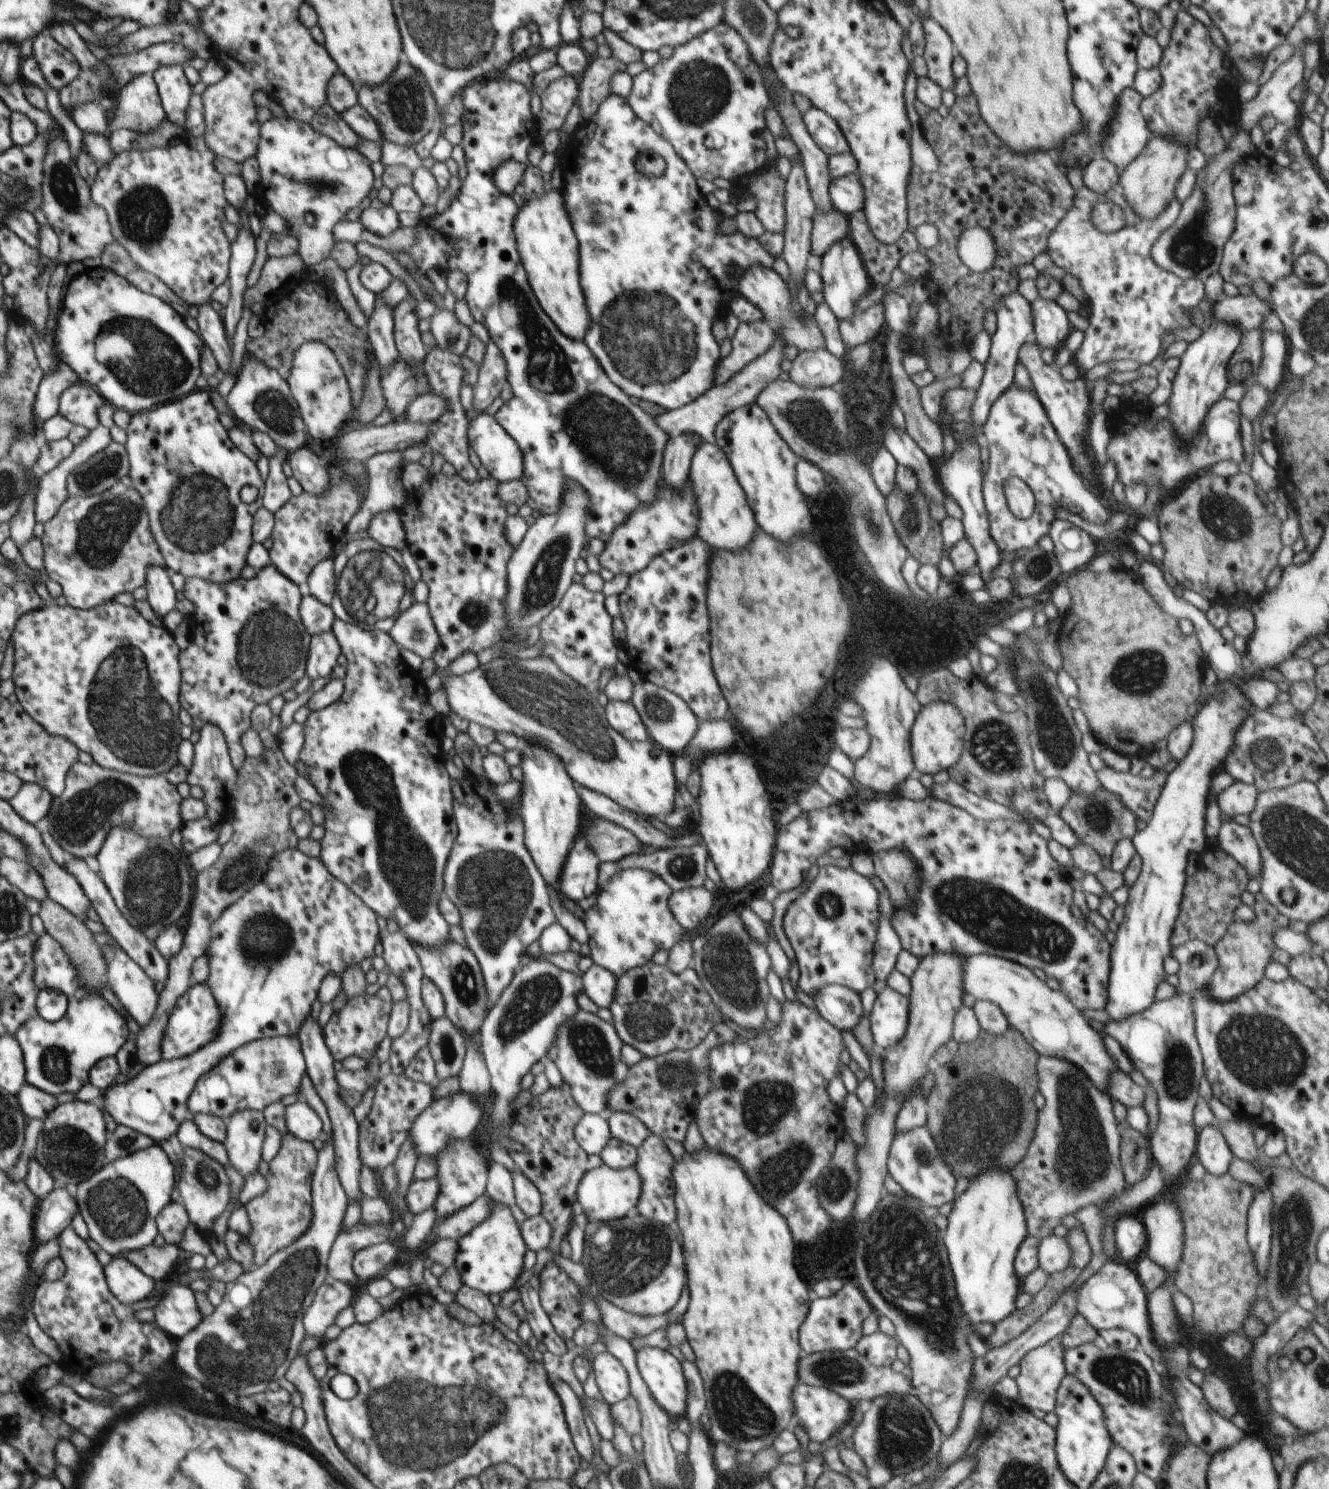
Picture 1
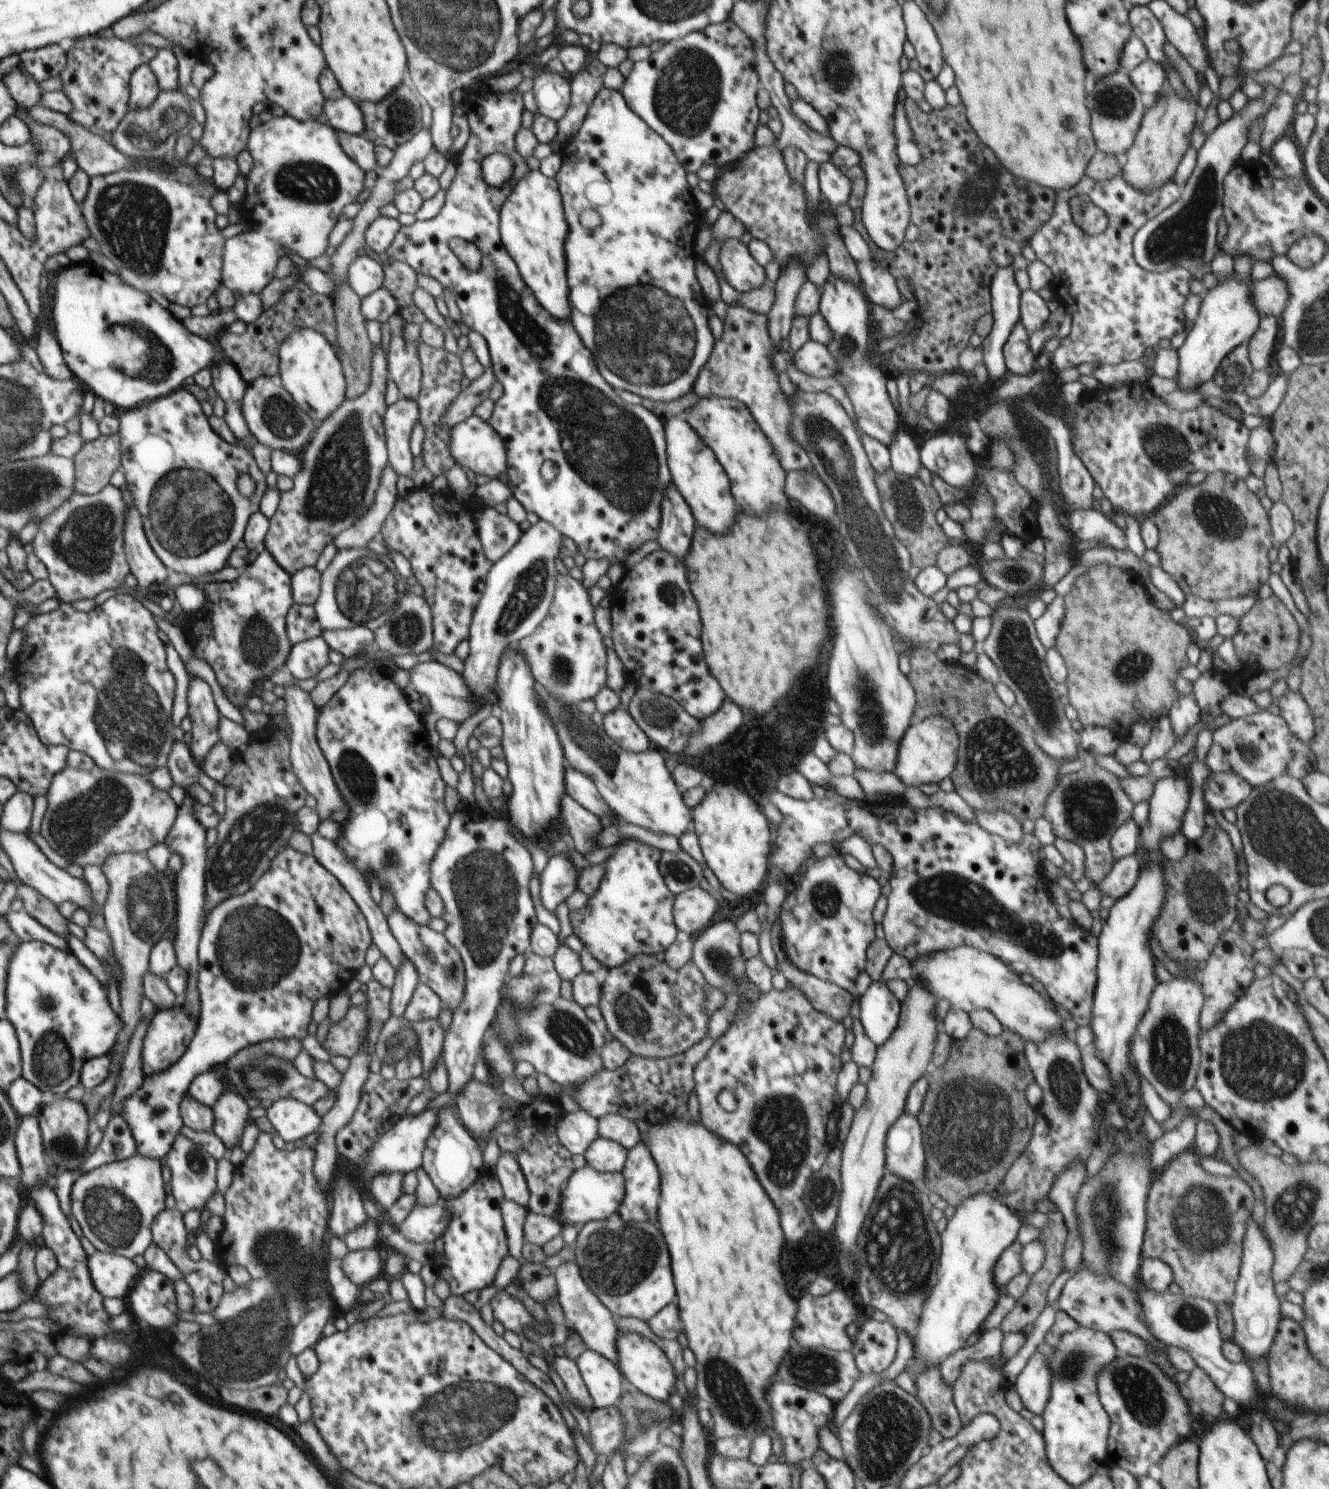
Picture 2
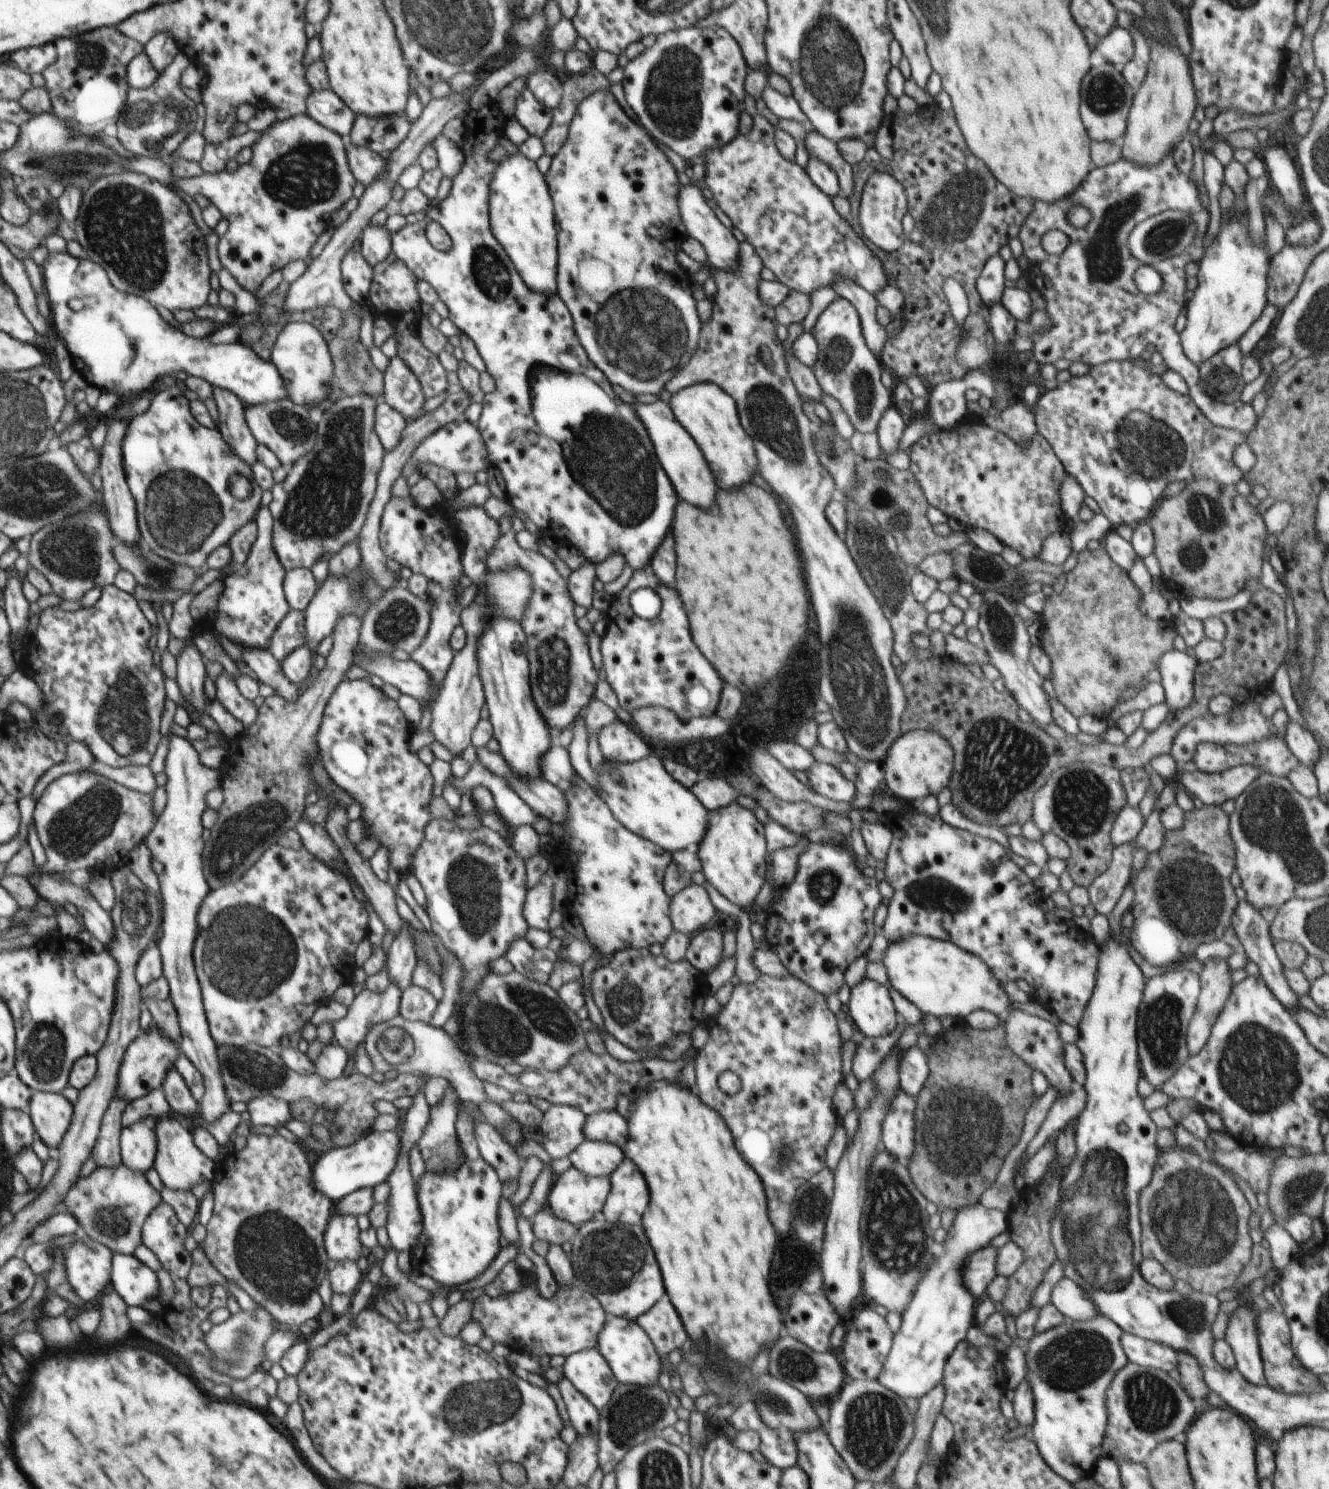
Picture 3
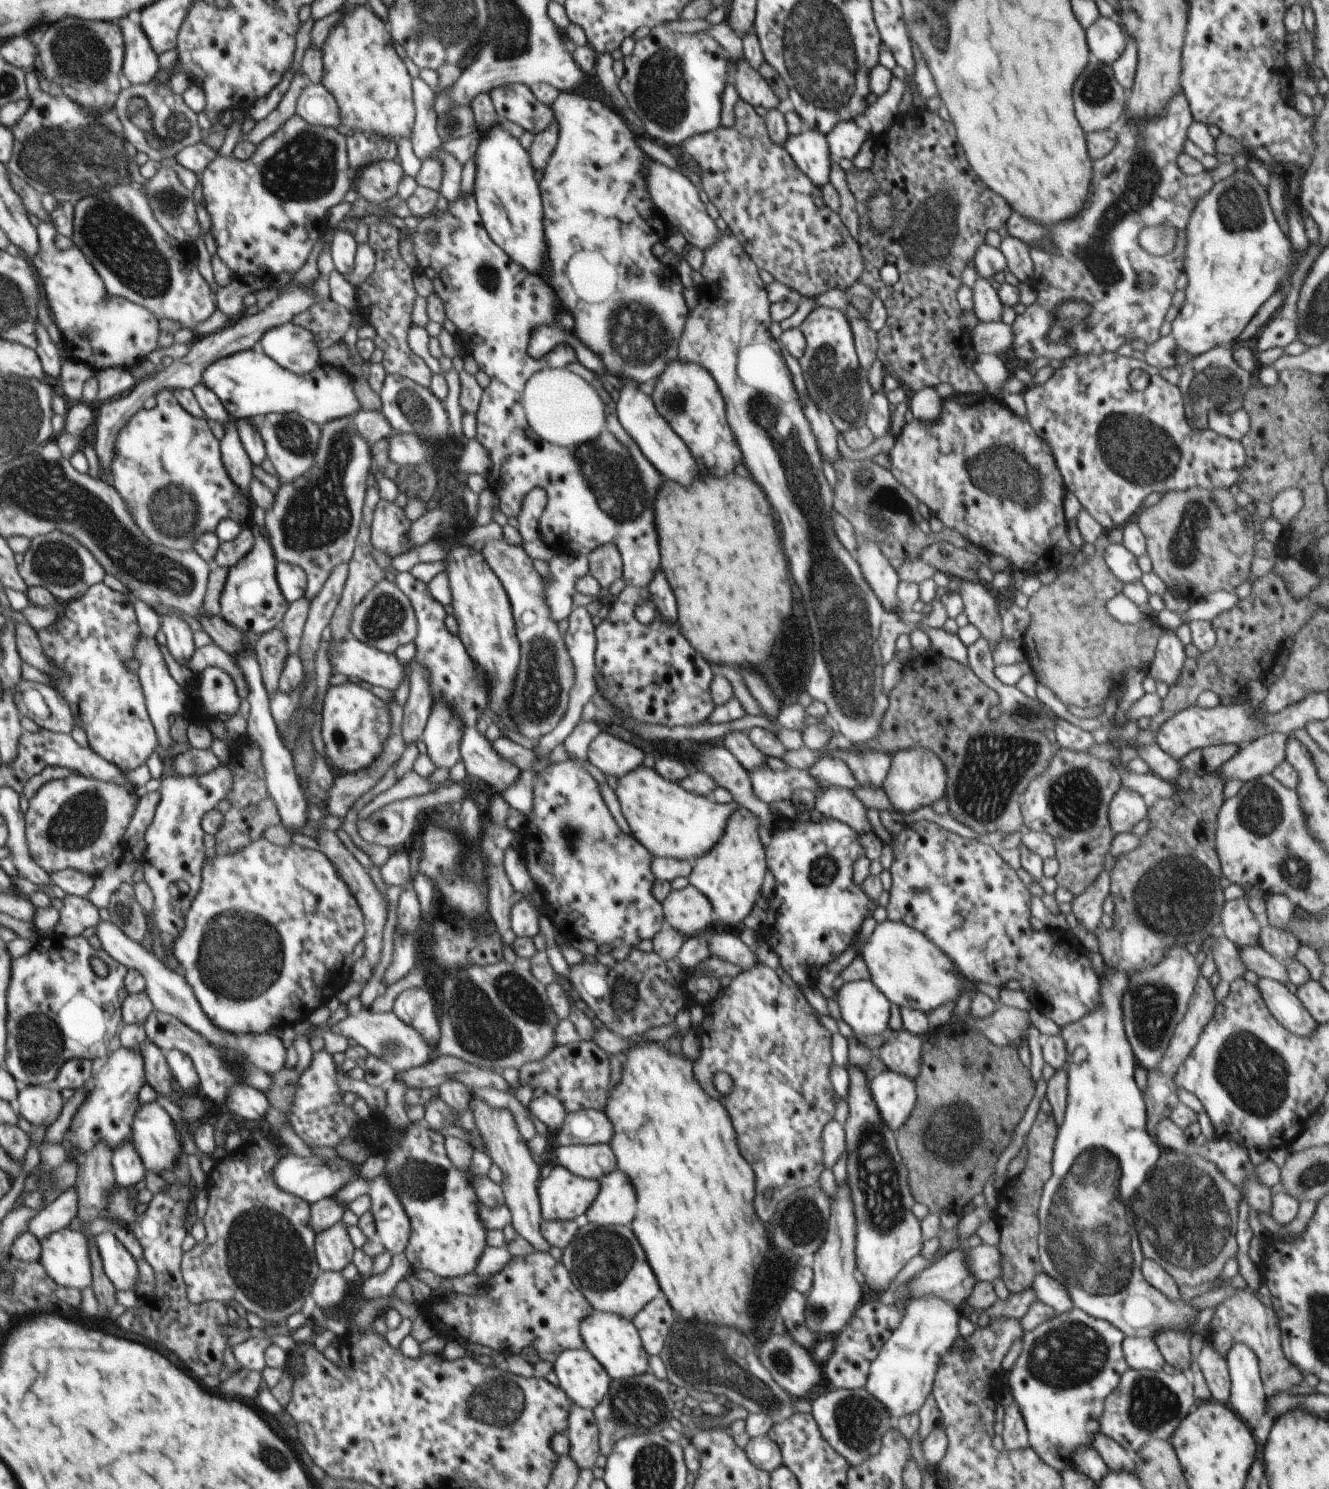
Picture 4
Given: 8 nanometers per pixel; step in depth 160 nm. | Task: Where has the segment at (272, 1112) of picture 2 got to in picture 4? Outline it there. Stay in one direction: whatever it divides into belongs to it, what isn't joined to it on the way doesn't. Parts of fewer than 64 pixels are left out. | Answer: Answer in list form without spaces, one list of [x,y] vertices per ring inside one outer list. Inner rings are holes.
[[[237,1084],[228,1093],[225,1105],[237,1119],[258,1120],[265,1118],[272,1108],[268,1097],[250,1085]]]

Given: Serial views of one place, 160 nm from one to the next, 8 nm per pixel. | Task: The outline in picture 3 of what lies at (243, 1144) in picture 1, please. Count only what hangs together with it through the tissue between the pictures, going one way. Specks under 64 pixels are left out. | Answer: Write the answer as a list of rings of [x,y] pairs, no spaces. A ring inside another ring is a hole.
[[[171,732],[169,736],[168,754],[164,762],[166,774],[166,806],[157,818],[155,829],[146,839],[146,846],[152,854],[152,860],[163,865],[159,875],[159,895],[163,904],[163,932],[157,942],[158,952],[162,958],[162,974],[168,982],[172,1006],[178,1014],[182,1042],[180,1048],[203,1077],[205,1094],[199,1102],[200,1114],[205,1123],[216,1122],[222,1114],[230,1111],[230,1100],[226,1098],[224,1080],[220,1074],[217,1045],[211,1038],[208,1022],[203,1008],[201,990],[196,978],[195,966],[192,960],[194,940],[198,936],[196,914],[200,904],[204,902],[210,888],[203,874],[203,851],[205,842],[202,839],[204,832],[201,818],[207,810],[207,794],[221,786],[221,775],[217,770],[204,767],[198,758],[198,752],[192,748],[190,741]]]

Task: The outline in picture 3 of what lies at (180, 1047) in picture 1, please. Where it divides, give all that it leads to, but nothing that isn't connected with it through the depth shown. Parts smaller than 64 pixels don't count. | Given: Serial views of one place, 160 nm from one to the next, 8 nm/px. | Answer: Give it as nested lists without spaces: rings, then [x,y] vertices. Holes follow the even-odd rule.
[[[152,1025],[146,1032],[142,1032],[139,1039],[136,1039],[129,1048],[126,1048],[126,1054],[122,1058],[118,1078],[116,1078],[115,1096],[132,1102],[148,1095],[152,1089],[163,1087],[168,1072],[175,1067],[179,1057],[178,1046]]]

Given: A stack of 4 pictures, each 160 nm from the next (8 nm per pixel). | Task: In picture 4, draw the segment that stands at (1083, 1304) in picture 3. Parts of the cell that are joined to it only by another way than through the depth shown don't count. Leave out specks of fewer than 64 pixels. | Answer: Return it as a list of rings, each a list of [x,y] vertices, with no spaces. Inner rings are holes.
[[[1042,1272],[1036,1276],[1030,1289],[1035,1290],[1040,1302],[1051,1306],[1057,1314],[1067,1313],[1074,1308],[1069,1290],[1048,1273]]]

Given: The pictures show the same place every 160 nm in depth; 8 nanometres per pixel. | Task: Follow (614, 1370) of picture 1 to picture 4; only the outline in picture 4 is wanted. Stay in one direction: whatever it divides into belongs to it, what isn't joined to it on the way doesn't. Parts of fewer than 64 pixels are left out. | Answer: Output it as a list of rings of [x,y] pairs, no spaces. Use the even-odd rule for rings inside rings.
[[[568,1349],[553,1362],[559,1387],[572,1403],[584,1408],[597,1407],[608,1394],[611,1376],[586,1349]]]

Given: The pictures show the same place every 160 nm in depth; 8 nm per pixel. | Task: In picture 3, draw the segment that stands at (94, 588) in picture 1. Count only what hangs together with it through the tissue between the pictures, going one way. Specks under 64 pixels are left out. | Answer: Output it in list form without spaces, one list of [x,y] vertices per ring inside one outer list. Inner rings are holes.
[[[94,504],[90,512],[76,512],[74,516],[40,528],[40,531],[29,538],[28,568],[44,574],[53,594],[63,600],[80,601],[94,586],[112,585],[114,576],[120,570],[115,552],[112,552],[115,534],[111,532],[110,518],[100,508],[100,504]]]

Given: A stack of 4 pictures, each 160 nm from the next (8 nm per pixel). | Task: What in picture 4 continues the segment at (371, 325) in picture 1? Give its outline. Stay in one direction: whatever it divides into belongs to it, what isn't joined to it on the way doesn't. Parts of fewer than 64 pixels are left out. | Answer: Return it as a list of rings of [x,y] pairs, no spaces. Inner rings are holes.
[[[353,416],[342,417],[336,420],[331,420],[330,422],[324,423],[321,426],[321,435],[318,441],[318,446],[315,452],[314,460],[312,466],[309,468],[309,471],[302,475],[300,478],[296,479],[291,483],[281,483],[275,492],[273,497],[274,502],[270,509],[267,510],[265,514],[265,528],[268,531],[270,536],[269,541],[271,542],[273,553],[275,554],[275,559],[283,562],[290,563],[293,565],[298,565],[302,567],[302,570],[306,573],[307,576],[307,585],[305,590],[306,598],[311,598],[311,600],[320,592],[322,585],[326,582],[328,576],[336,566],[339,564],[348,563],[349,560],[353,557],[354,549],[356,546],[356,539],[359,533],[359,528],[361,525],[361,520],[363,517],[363,504],[365,501],[365,494],[367,493],[367,478],[369,477],[369,472],[371,469],[371,446],[368,440],[364,440],[363,436],[358,433],[356,425],[352,422]]]

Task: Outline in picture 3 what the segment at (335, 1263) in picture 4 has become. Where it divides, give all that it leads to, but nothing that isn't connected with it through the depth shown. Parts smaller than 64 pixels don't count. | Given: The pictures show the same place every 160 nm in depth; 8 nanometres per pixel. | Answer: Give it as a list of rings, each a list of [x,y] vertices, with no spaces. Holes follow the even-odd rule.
[[[333,1215],[324,1232],[325,1250],[330,1264],[340,1263],[343,1260],[350,1260],[350,1262],[358,1261],[366,1252],[359,1240],[361,1231],[358,1228],[358,1220],[352,1215]]]

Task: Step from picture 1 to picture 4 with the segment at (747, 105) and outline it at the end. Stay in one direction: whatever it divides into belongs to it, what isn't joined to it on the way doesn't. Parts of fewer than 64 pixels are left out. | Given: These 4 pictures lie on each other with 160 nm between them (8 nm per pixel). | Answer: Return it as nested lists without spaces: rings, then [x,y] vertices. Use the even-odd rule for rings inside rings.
[[[660,25],[651,29],[651,33],[635,42],[632,54],[623,58],[624,76],[620,79],[620,92],[627,105],[640,118],[643,130],[652,140],[664,139],[666,146],[677,148],[686,139],[701,135],[721,126],[722,93],[730,84],[732,72],[729,71],[729,53],[714,38],[702,31],[683,33]]]

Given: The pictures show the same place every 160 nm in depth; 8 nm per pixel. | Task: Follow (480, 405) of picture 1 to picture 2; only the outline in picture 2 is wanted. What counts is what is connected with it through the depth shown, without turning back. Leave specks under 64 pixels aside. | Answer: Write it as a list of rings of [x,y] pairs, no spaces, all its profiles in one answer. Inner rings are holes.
[[[486,367],[480,377],[471,382],[465,390],[462,390],[456,400],[452,401],[447,413],[443,417],[442,427],[452,428],[458,423],[470,418],[481,402],[490,396],[490,388],[497,378],[492,367]]]

